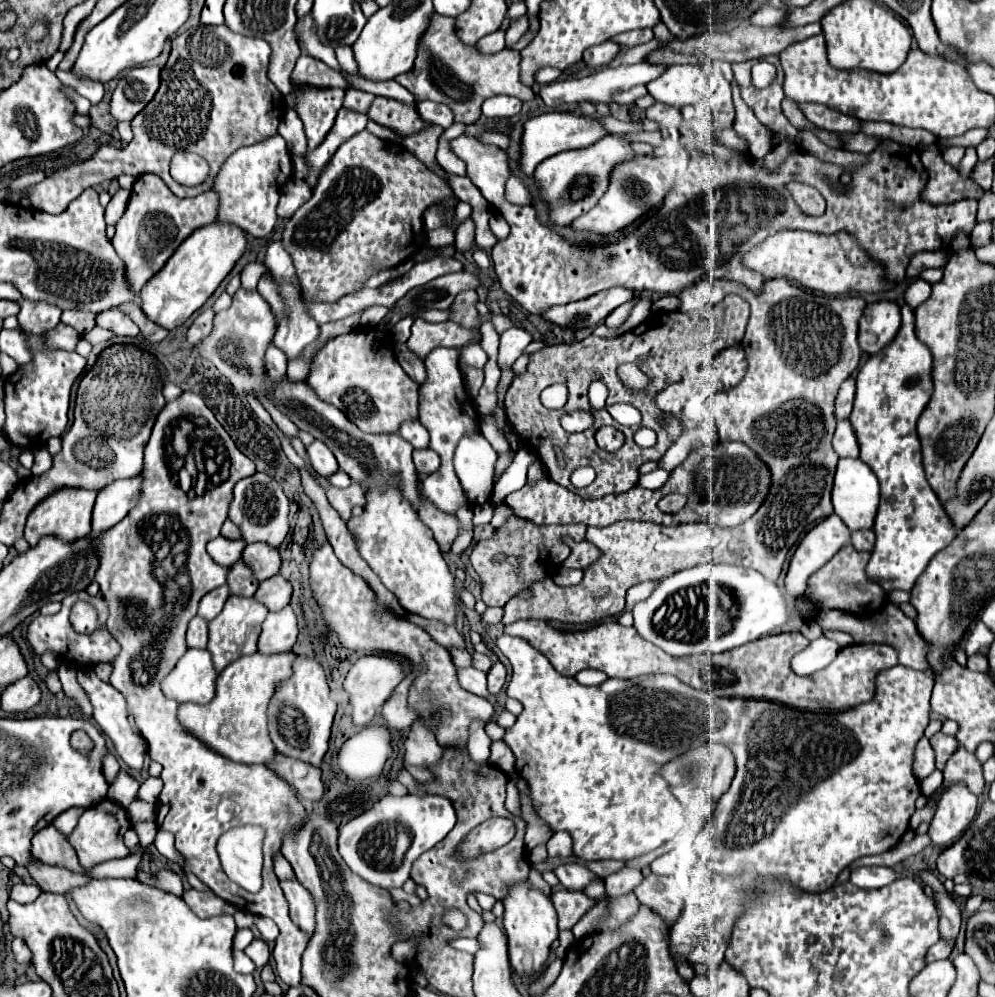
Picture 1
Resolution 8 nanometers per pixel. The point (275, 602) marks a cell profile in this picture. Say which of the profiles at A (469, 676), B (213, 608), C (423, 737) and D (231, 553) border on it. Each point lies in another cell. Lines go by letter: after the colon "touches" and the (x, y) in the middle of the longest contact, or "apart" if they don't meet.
A: apart
B: apart
C: apart
D: apart

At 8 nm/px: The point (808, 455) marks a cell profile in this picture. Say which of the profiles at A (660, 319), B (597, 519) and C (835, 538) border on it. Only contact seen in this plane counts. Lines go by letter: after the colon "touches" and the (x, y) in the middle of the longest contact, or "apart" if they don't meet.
A: touches (714, 417)
B: touches (641, 520)
C: touches (820, 521)

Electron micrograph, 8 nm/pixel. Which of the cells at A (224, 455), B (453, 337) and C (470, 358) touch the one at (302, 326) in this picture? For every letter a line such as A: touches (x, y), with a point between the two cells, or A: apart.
A: apart
B: apart
C: apart

